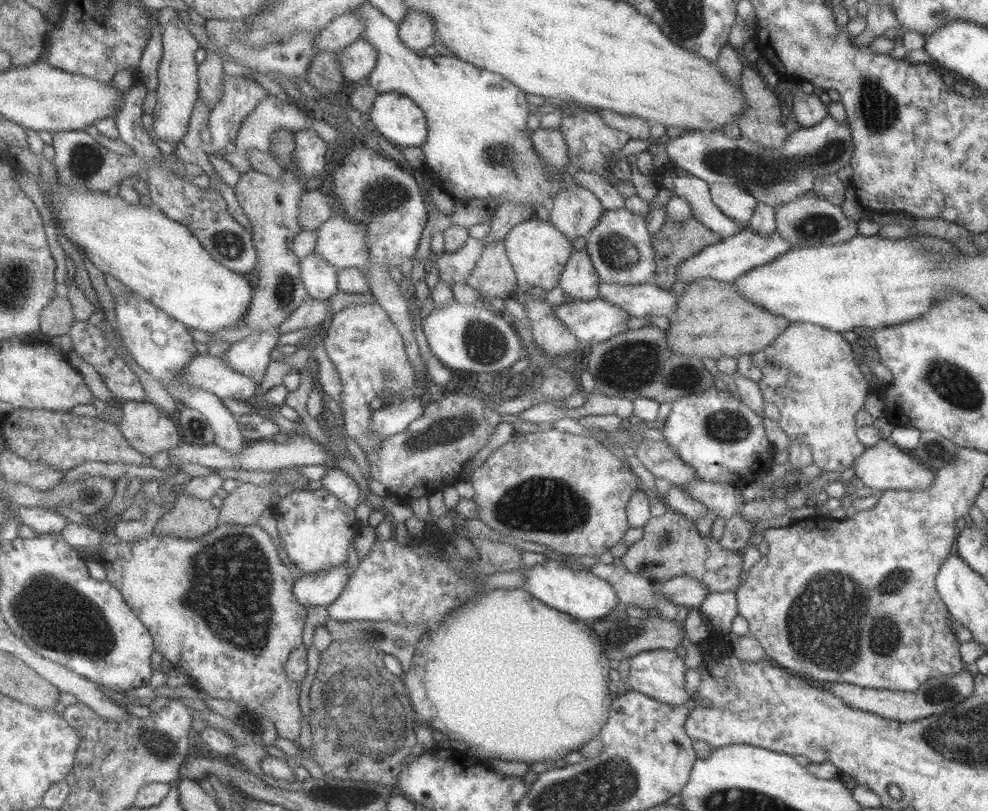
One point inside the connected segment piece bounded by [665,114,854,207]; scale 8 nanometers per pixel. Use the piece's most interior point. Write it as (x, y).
(774, 176)

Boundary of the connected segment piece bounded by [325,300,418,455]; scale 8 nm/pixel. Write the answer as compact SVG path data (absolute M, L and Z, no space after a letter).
M374 300L371 303L349 307L332 317L325 338L327 353L337 365L343 383L343 398L339 406L343 411L342 421L348 435L359 444L367 455L383 445L386 438L374 434L373 414L369 402L379 396L379 392L400 392L405 394L406 388L418 386L418 372L409 360L406 352L404 336L397 324L385 308Z

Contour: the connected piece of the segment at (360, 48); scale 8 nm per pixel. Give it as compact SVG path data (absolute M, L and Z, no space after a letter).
M364 38L347 48L338 50L338 61L345 79L351 82L369 79L377 68L377 49Z

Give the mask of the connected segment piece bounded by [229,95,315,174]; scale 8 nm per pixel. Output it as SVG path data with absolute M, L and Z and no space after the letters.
M274 95L268 96L263 102L259 103L259 106L246 118L243 122L240 134L236 140L235 154L231 154L230 164L235 164L241 174L251 170L251 164L249 163L249 152L252 148L256 148L265 153L272 150L272 136L276 130L282 128L291 129L294 132L300 130L309 130L312 128L315 130L315 122L307 122L305 114L297 109L296 104L292 104L288 107L280 99L277 99Z

